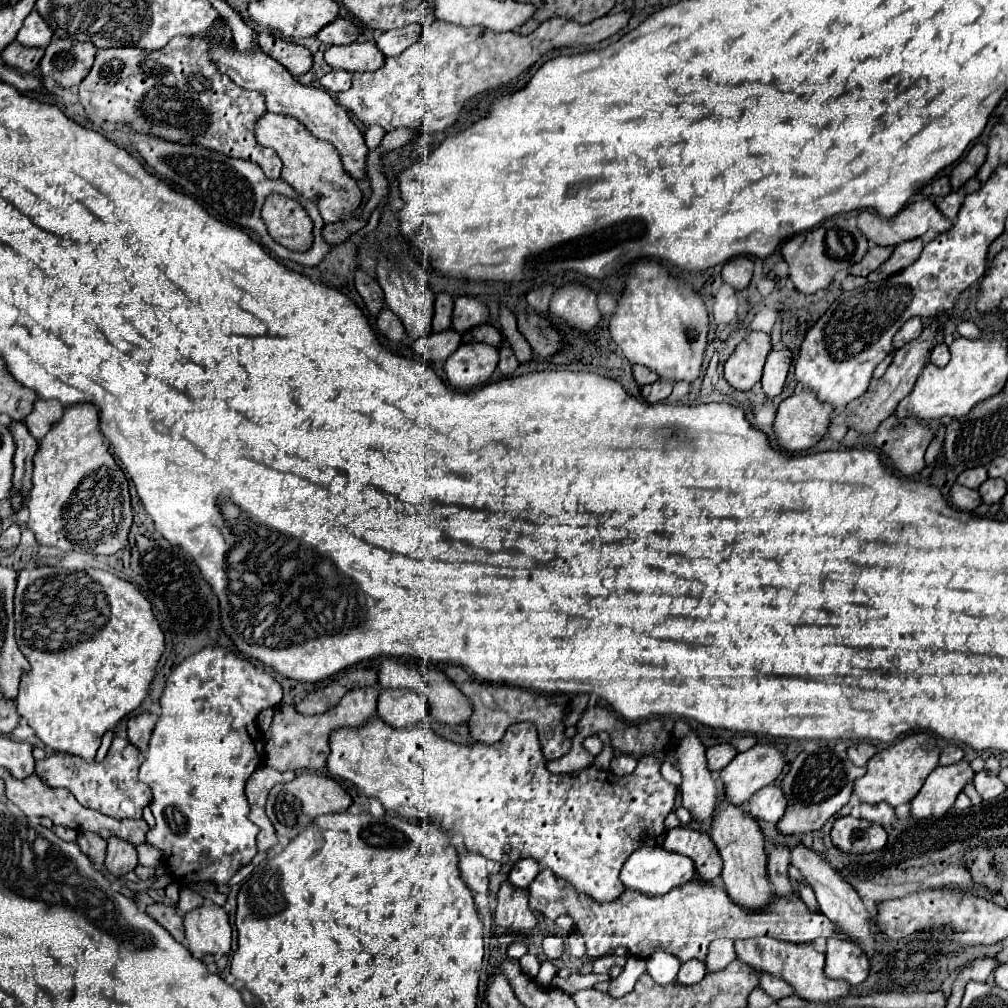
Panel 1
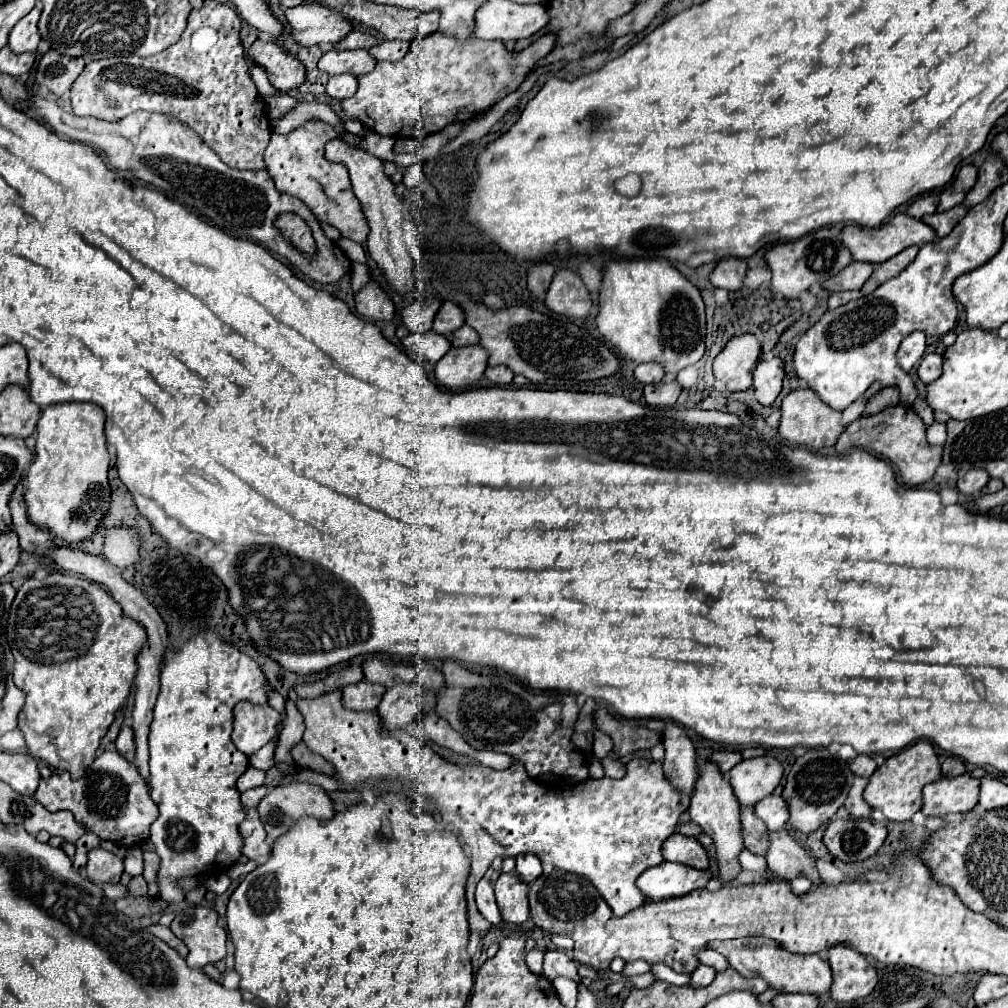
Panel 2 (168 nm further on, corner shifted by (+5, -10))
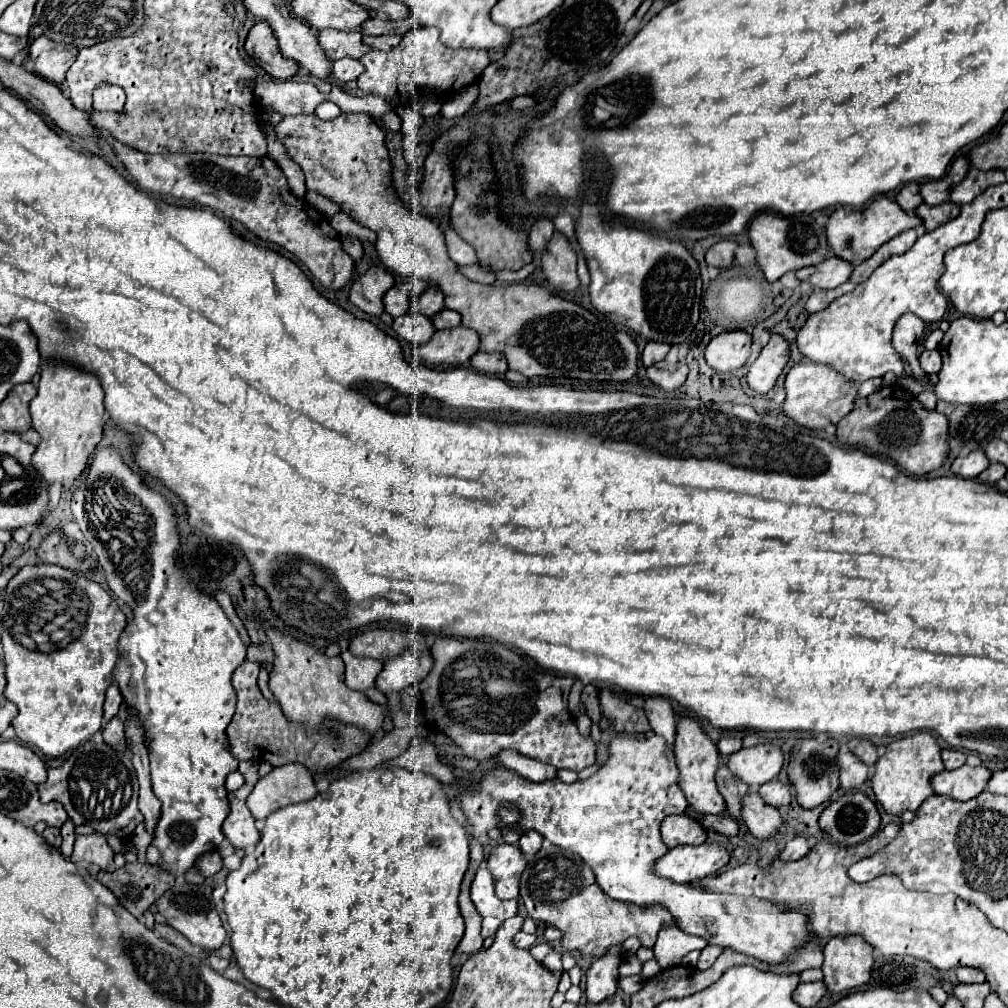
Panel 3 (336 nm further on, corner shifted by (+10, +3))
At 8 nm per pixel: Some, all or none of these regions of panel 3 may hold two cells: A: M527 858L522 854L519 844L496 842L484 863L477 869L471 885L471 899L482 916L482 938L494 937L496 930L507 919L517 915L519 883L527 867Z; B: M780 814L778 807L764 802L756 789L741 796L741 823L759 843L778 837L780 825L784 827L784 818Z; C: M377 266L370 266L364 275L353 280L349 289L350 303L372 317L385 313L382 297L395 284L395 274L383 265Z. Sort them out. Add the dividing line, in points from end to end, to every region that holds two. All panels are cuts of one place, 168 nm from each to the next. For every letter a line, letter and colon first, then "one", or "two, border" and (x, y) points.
A: two, border (484, 862), (492, 877), (495, 894), (503, 899), (516, 899)
B: one
C: one

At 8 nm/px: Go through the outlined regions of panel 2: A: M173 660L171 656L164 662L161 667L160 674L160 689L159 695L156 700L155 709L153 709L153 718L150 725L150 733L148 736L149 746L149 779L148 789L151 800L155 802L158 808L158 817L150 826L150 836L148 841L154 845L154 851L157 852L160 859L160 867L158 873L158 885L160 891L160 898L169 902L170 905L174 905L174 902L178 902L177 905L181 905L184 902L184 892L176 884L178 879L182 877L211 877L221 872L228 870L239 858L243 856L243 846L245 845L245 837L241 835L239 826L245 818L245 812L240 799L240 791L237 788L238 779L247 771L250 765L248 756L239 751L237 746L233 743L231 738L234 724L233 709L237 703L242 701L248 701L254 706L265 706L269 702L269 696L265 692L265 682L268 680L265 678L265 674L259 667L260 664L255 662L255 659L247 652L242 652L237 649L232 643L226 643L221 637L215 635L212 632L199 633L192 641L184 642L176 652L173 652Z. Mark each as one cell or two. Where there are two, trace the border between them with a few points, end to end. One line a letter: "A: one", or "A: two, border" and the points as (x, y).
A: one

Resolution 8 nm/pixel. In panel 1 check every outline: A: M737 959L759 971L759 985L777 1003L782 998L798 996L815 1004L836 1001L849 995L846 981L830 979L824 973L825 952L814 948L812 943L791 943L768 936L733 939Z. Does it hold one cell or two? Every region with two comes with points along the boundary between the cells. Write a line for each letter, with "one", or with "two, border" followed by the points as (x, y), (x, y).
A: two, border (761, 973), (764, 972), (781, 977), (793, 988), (795, 994)

